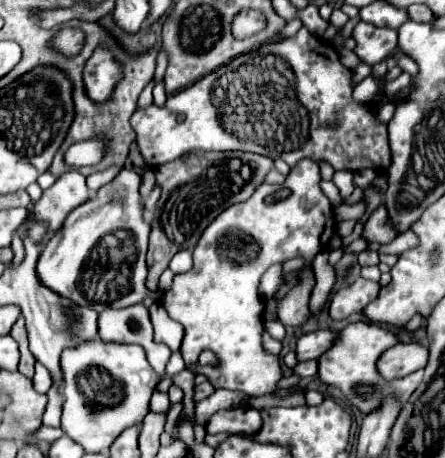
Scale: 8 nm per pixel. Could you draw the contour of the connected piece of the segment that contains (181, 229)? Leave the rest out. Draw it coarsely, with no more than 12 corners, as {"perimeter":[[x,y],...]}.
{"perimeter":[[194,151],[154,169],[162,185],[148,245],[148,289],[196,247],[274,161]]}

